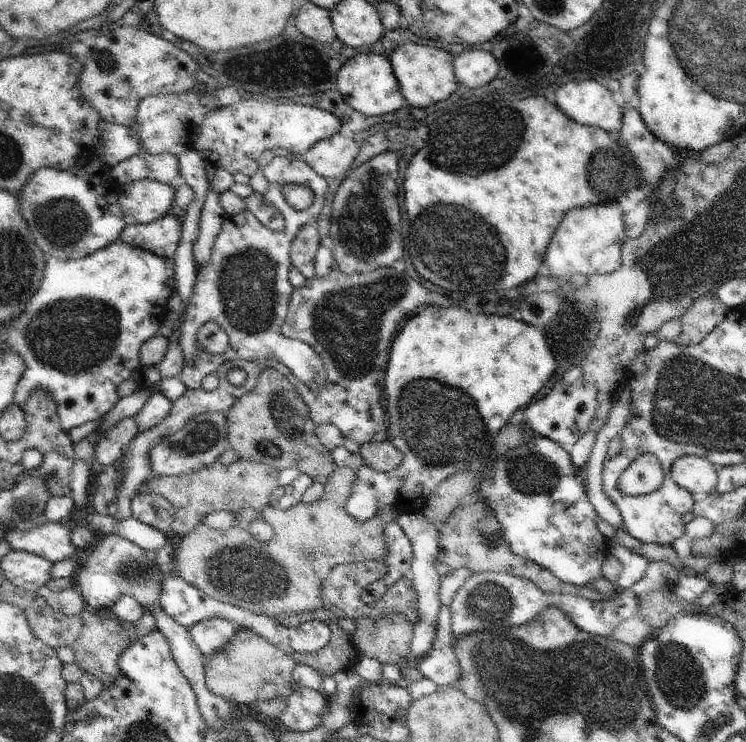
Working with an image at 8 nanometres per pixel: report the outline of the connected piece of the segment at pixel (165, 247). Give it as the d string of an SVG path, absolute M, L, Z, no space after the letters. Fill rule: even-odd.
M174 206L161 219L147 225L126 225L120 233L119 240L170 260L179 247L183 220L184 211Z

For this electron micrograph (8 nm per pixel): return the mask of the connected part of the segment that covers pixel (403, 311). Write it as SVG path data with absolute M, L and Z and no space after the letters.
M382 267L366 274L348 276L338 269L330 271L325 277L306 279L305 283L294 290L289 302L288 316L281 324L282 332L291 338L310 338L310 346L320 355L326 371L326 384L322 392L312 392L293 374L288 374L290 384L298 390L308 407L312 420L318 425L333 424L339 431L358 444L388 440L388 416L384 403L385 367L389 360L392 341L395 339L396 328L404 320L416 314L418 306L456 306L452 300L428 292L408 274L398 274L394 268Z

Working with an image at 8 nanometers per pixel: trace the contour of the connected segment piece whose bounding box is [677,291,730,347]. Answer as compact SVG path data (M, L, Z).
M712 291L698 297L680 317L679 344L694 346L701 343L724 320L730 308Z

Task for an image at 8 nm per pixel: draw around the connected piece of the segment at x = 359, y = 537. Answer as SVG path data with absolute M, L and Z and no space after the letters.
M336 467L335 471L330 475L328 482L325 484L324 496L313 503L305 503L300 501L296 506L286 509L286 512L278 510L278 532L276 536L273 536L268 542L260 542L256 540L247 530L241 529L239 527L230 527L227 530L224 529L213 529L204 524L200 523L195 526L192 531L190 531L185 537L175 540L176 548L174 550L174 558L176 566L176 571L181 577L192 586L197 589L203 590L208 596L215 598L216 600L234 605L235 607L240 607L241 609L246 609L256 614L267 614L276 617L277 615L287 614L287 615L297 615L304 611L315 611L317 608L323 606L322 599L320 598L320 591L322 583L325 578L330 574L330 571L342 563L355 563L359 560L382 560L385 557L385 536L383 533L384 527L390 522L396 520L400 516L401 512L398 512L394 506L385 506L382 510L378 511L376 515L368 520L360 522L357 518L349 515L346 512L345 506L348 497L352 494L353 486L355 485L356 471L351 468L346 467Z

